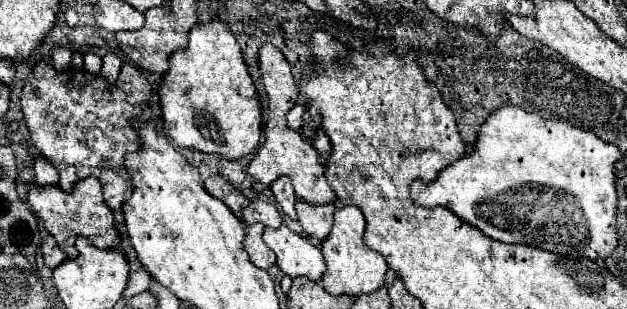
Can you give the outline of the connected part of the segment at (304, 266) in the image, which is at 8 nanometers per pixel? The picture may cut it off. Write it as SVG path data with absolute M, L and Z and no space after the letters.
M282 224L278 230L266 228L264 242L276 254L276 264L280 270L290 278L306 276L318 282L324 276L326 264L320 248L308 238L292 232L286 224Z

